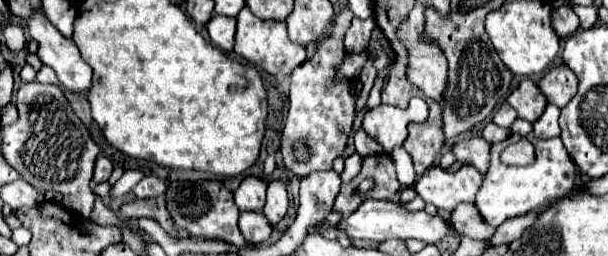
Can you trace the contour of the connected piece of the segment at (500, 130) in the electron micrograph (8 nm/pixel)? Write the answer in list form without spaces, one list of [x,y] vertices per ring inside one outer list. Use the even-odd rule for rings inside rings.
[[[488,123],[484,129],[482,129],[482,137],[488,141],[488,143],[500,143],[506,139],[506,129],[504,127],[498,127],[496,123]]]

